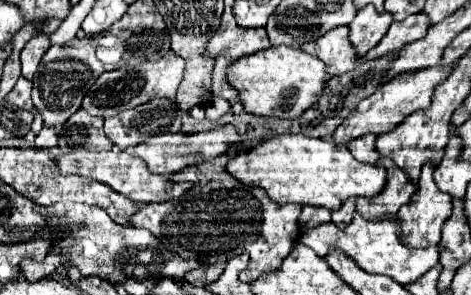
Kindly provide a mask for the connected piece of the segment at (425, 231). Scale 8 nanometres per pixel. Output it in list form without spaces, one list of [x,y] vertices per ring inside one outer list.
[[[432,163],[422,167],[416,195],[398,211],[402,223],[406,223],[406,243],[410,243],[410,247],[438,245],[440,229],[452,213],[452,197],[438,189],[432,171]]]

